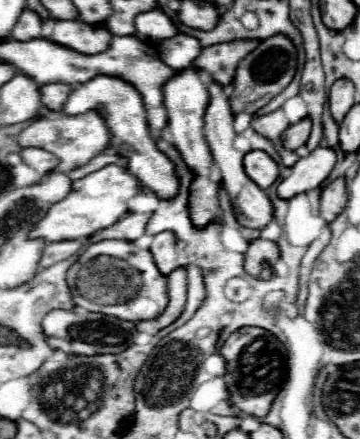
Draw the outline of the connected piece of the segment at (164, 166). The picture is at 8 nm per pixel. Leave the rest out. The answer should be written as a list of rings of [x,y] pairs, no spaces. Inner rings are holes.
[[[96,75],[94,79],[76,85],[74,91],[70,93],[70,99],[64,105],[64,113],[68,115],[80,115],[90,109],[98,109],[106,117],[106,123],[114,135],[112,147],[116,147],[126,157],[126,165],[130,167],[130,171],[134,171],[134,175],[138,175],[138,179],[142,179],[142,183],[148,189],[152,189],[160,199],[168,201],[176,197],[180,191],[180,179],[178,179],[176,165],[166,153],[162,153],[156,147],[156,141],[146,121],[146,109],[142,105],[142,97],[136,91],[136,87],[122,77]]]

